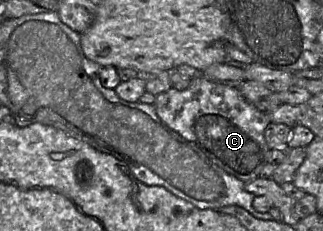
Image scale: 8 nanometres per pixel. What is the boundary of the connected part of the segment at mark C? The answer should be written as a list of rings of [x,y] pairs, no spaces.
[[[198,74],[189,87],[185,90],[170,88],[156,96],[155,109],[158,117],[172,130],[184,139],[194,143],[214,164],[235,176],[243,182],[251,181],[259,177],[259,174],[267,161],[267,146],[264,132],[271,123],[269,113],[257,109],[249,103],[240,93],[237,87],[231,87],[206,79]]]

